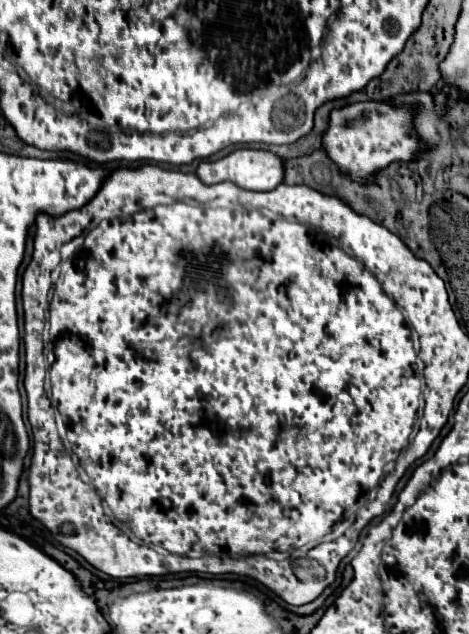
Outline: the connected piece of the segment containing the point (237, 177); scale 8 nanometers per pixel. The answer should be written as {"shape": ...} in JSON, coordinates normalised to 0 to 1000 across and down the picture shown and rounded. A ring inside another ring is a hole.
{"shape":[[[503,235],[465,254],[431,254],[418,267],[418,276],[435,292],[490,285],[490,289],[503,289],[507,295],[533,298],[533,301],[580,301],[593,289],[601,289],[601,276],[606,276],[601,257],[606,254],[597,248],[588,248],[584,241],[571,241],[571,238]]]}

